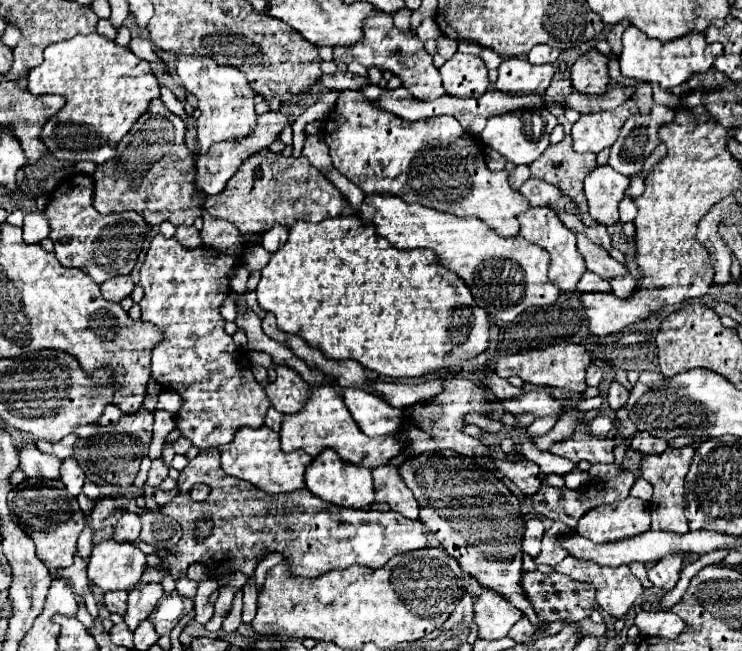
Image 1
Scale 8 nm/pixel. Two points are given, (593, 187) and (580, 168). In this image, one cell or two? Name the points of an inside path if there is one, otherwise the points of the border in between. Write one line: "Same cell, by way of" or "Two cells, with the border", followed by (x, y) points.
Two cells, with the border (597, 165), (584, 180), (584, 194), (588, 201), (588, 208), (590, 208), (590, 216), (599, 225)

